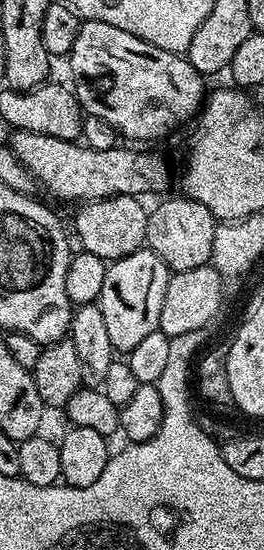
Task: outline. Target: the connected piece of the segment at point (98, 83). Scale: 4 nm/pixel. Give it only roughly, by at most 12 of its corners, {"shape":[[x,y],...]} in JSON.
{"shape":[[102,20],[67,62],[82,109],[129,142],[200,113],[182,53]]}

